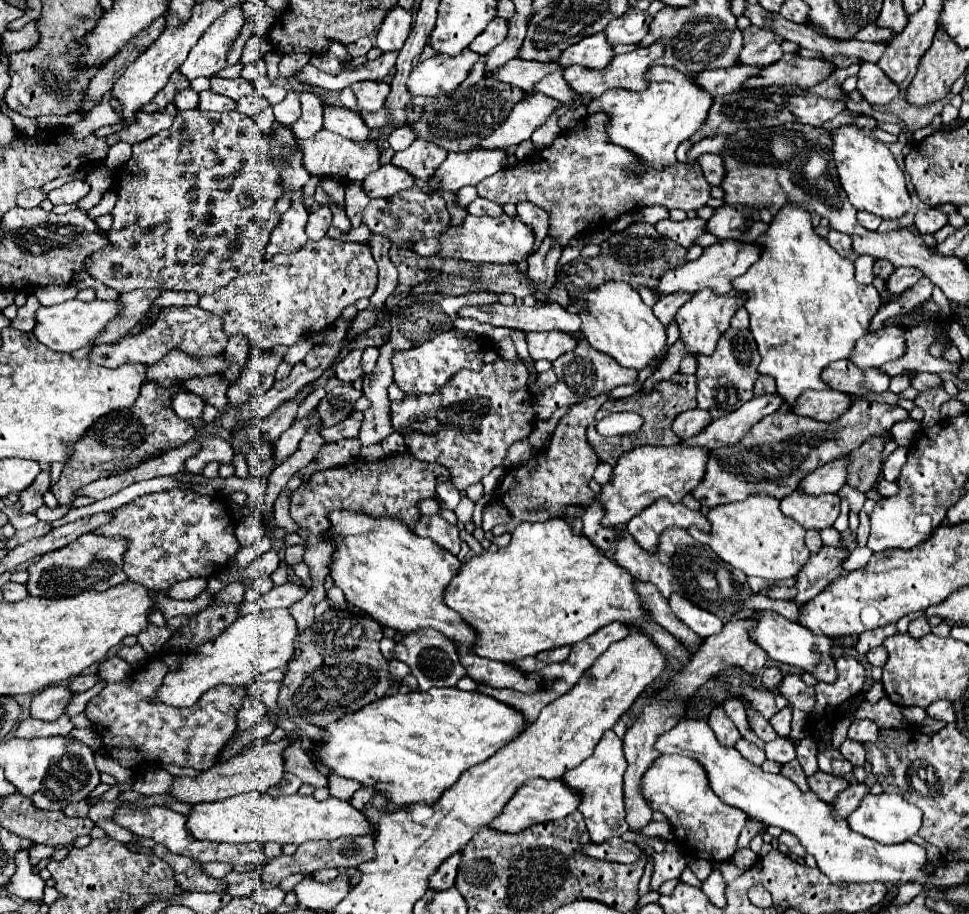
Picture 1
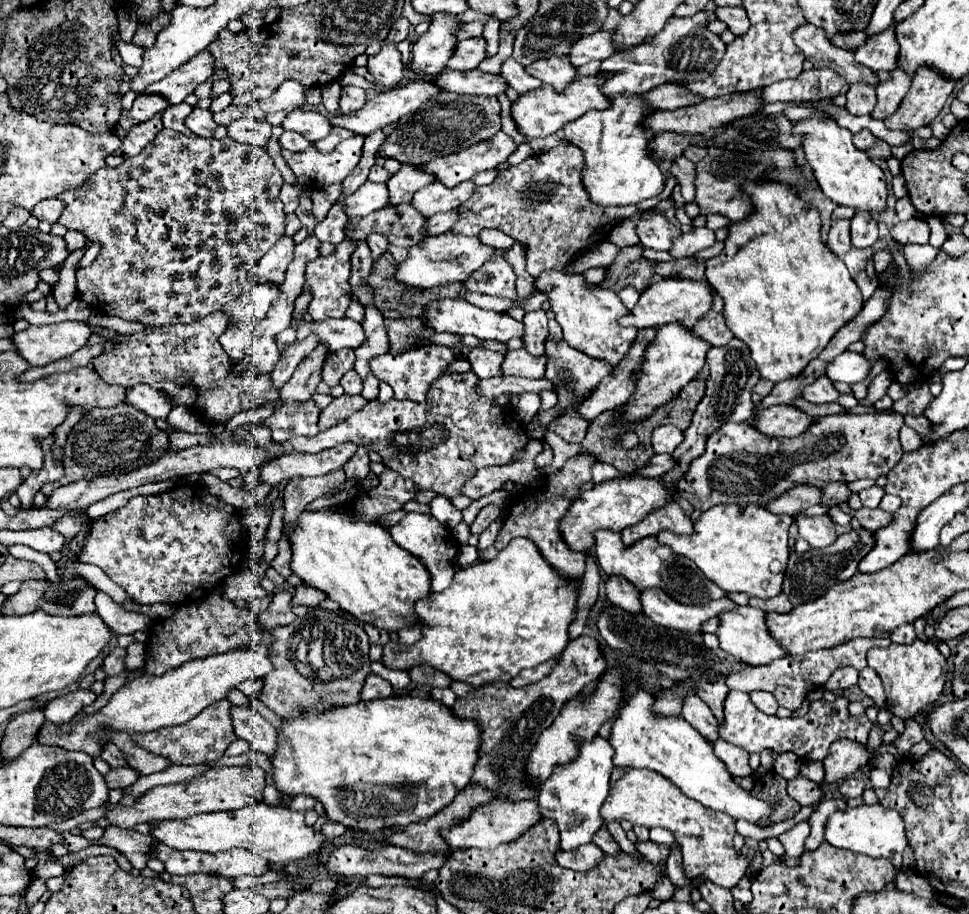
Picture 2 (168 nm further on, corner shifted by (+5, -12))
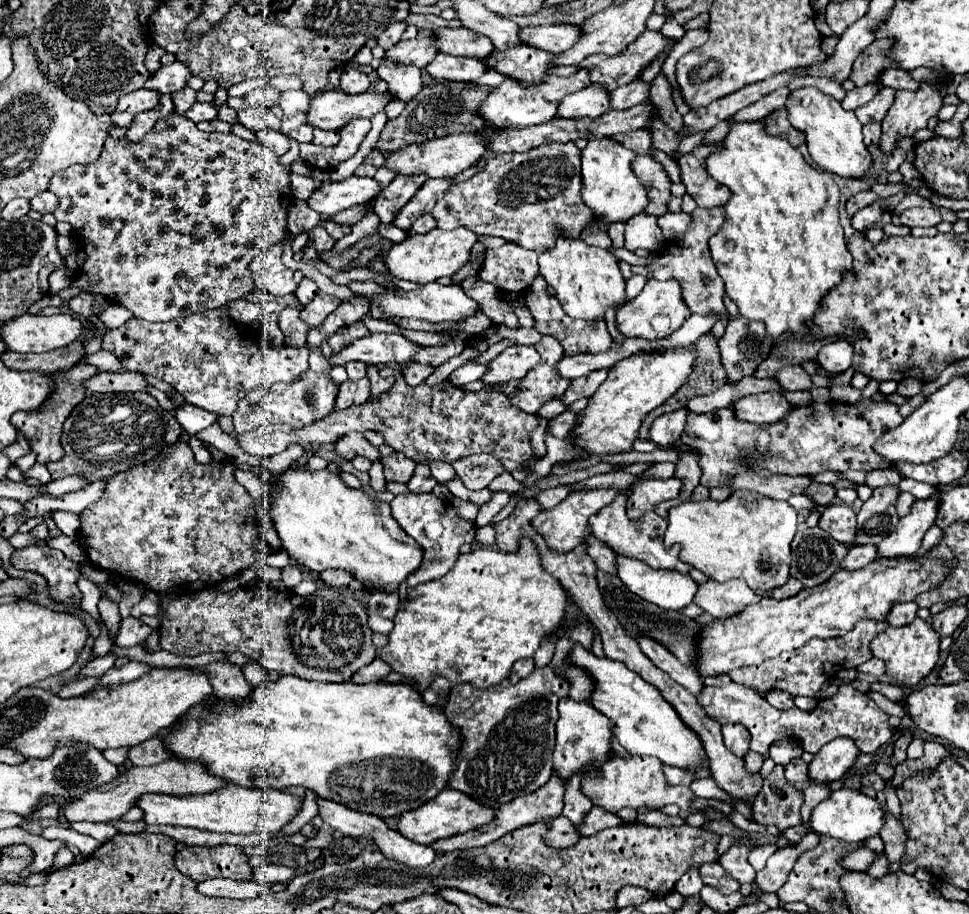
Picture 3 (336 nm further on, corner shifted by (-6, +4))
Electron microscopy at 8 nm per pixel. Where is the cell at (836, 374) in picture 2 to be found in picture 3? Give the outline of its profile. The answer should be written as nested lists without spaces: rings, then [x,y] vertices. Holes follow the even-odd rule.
[[[837,340],[821,348],[821,352],[817,354],[817,364],[821,364],[821,368],[827,370],[829,374],[841,374],[851,366],[851,358],[853,358],[851,344],[847,340]]]

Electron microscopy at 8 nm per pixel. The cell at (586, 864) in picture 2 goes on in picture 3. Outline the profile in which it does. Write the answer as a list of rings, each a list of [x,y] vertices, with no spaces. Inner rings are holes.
[[[561,814],[557,818],[553,818],[547,824],[547,836],[545,842],[553,848],[567,848],[567,846],[575,846],[579,840],[579,834],[575,830],[575,826],[571,822],[567,822],[567,818]]]

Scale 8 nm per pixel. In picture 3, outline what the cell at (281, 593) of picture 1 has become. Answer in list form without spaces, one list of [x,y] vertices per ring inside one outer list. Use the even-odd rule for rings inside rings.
[[[325,570],[319,578],[329,588],[341,588],[341,586],[349,586],[355,576],[351,576],[349,572],[343,572],[343,570]]]

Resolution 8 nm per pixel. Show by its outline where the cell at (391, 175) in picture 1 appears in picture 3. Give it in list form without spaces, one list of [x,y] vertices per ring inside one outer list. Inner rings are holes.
[[[351,176],[341,182],[329,182],[317,188],[309,198],[307,204],[315,212],[323,216],[337,214],[349,206],[365,204],[379,194],[379,184],[373,178],[359,178]]]

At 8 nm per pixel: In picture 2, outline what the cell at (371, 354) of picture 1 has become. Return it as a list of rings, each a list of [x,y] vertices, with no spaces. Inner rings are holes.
[[[350,370],[350,372],[346,372],[346,374],[342,376],[340,386],[344,388],[344,392],[346,392],[346,394],[360,394],[360,392],[362,392],[364,382],[362,382],[362,378],[358,376],[358,372],[356,372],[356,370]]]

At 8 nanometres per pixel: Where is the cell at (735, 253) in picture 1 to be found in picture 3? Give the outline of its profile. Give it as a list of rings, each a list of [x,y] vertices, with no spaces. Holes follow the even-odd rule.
[[[647,280],[645,288],[637,298],[633,298],[629,304],[619,306],[615,314],[617,330],[623,336],[637,336],[637,338],[647,338],[647,340],[659,340],[663,336],[669,336],[675,332],[687,318],[689,310],[681,298],[681,286],[675,280],[659,282],[659,280]]]

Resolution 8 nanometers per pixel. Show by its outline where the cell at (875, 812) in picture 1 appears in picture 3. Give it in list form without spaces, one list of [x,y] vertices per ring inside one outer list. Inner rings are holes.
[[[841,788],[831,792],[831,796],[823,800],[823,804],[815,806],[815,812],[811,814],[811,822],[809,822],[809,828],[815,834],[831,836],[851,844],[865,842],[867,838],[879,834],[881,826],[883,826],[883,820],[881,820],[879,804],[873,798],[865,796],[861,790],[851,790],[851,788]]]

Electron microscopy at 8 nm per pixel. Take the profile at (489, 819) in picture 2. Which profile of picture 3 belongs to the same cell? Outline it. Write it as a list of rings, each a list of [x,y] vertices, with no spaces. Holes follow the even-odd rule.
[[[447,788],[447,790],[439,792],[439,796],[435,796],[435,800],[399,816],[397,832],[403,832],[403,836],[407,836],[409,840],[415,840],[417,844],[431,844],[439,838],[457,836],[457,834],[475,830],[475,828],[491,822],[495,818],[495,812],[497,812],[497,808],[483,806],[483,804],[471,800],[469,796],[465,796],[463,792]]]

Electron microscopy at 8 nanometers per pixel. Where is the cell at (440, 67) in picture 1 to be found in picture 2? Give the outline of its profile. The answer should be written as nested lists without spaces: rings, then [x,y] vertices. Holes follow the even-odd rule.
[[[416,78],[416,80],[410,80],[408,84],[400,86],[400,88],[390,88],[390,90],[384,90],[376,96],[372,96],[364,108],[360,108],[358,112],[350,114],[350,116],[344,116],[344,114],[338,114],[338,116],[330,116],[330,122],[334,126],[342,126],[342,128],[348,128],[352,132],[358,132],[362,136],[368,136],[370,132],[378,130],[378,128],[384,128],[396,120],[400,120],[402,116],[410,114],[410,112],[416,112],[422,108],[422,104],[426,104],[432,96],[438,96],[442,90],[436,88],[436,82],[434,80],[422,80],[422,78]]]

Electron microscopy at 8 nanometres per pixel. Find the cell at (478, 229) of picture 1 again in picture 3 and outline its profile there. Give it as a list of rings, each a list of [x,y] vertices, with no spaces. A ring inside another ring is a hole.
[[[461,226],[449,232],[441,228],[433,228],[423,236],[409,232],[407,240],[401,244],[395,244],[389,250],[389,254],[385,254],[383,262],[387,266],[387,272],[395,278],[417,282],[417,284],[429,284],[443,276],[453,276],[469,260],[469,252],[475,242],[477,242],[477,236],[471,230]]]

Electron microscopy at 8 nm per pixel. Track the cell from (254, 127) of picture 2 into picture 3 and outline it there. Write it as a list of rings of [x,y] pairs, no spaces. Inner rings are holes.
[[[267,130],[267,132],[259,132],[257,136],[259,136],[261,144],[263,144],[265,148],[273,150],[277,156],[283,156],[283,154],[289,152],[289,148],[291,148],[287,136],[283,136],[283,134],[279,134],[279,132],[269,132],[269,130]]]

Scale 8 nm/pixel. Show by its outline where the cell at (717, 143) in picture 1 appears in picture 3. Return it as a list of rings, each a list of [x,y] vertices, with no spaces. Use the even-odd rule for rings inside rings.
[[[657,74],[655,80],[651,82],[651,96],[649,100],[657,106],[659,118],[673,130],[683,128],[683,118],[677,112],[675,104],[673,104],[673,88],[669,84],[669,80],[663,74]]]

